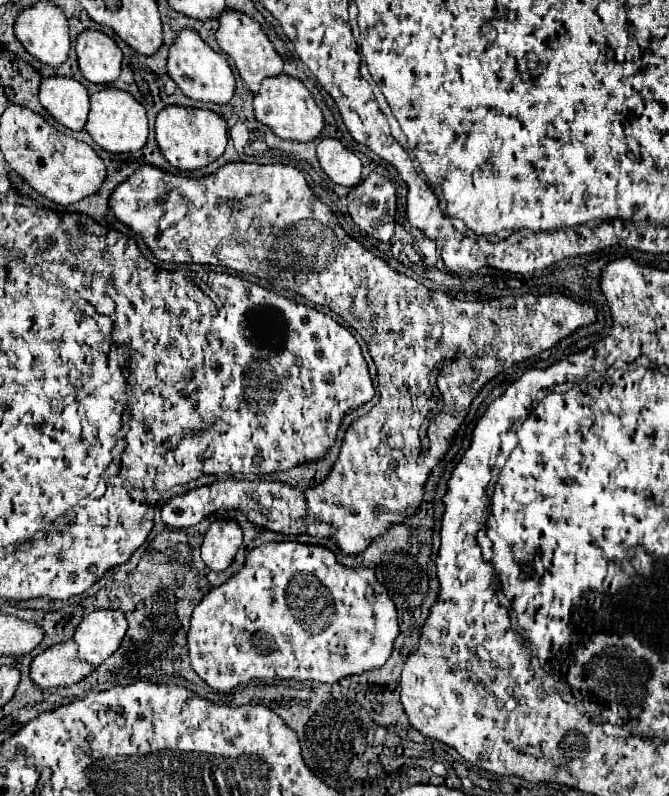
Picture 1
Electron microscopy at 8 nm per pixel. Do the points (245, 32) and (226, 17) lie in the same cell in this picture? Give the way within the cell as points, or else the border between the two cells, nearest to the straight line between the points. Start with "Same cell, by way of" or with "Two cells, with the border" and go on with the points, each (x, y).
Same cell, by way of (234, 39)

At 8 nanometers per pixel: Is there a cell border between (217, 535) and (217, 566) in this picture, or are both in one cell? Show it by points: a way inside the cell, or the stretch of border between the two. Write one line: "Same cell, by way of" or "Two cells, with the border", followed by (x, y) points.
Same cell, by way of (224, 550)

